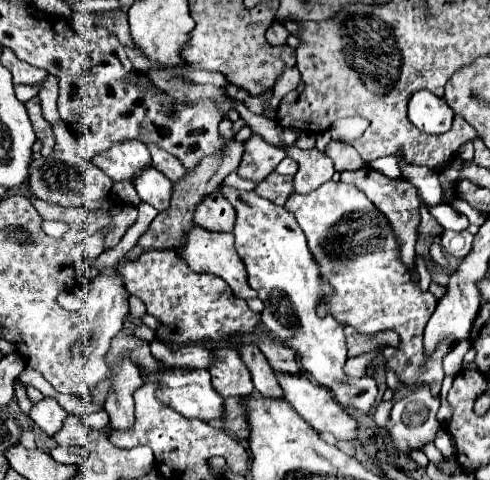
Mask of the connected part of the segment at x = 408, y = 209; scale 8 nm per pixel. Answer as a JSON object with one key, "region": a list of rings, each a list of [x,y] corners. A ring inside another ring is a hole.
{"region":[[[365,166],[361,170],[355,170],[355,172],[341,172],[341,180],[351,182],[359,190],[363,190],[365,196],[375,204],[375,208],[381,210],[381,214],[385,214],[385,218],[389,220],[389,224],[393,228],[397,244],[399,244],[399,258],[411,270],[411,278],[417,282],[419,274],[417,274],[417,266],[415,266],[415,242],[417,242],[417,224],[419,224],[421,198],[417,194],[415,186],[411,186],[407,180],[391,180],[391,178],[375,172],[369,166]]]}

